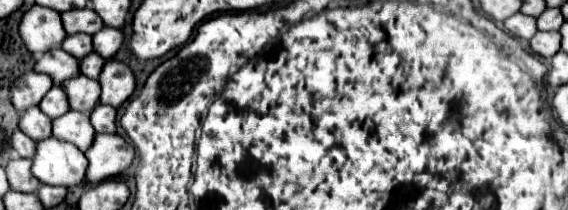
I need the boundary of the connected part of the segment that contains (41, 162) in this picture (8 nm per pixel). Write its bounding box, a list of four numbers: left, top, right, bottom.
[32,136,88,186]

